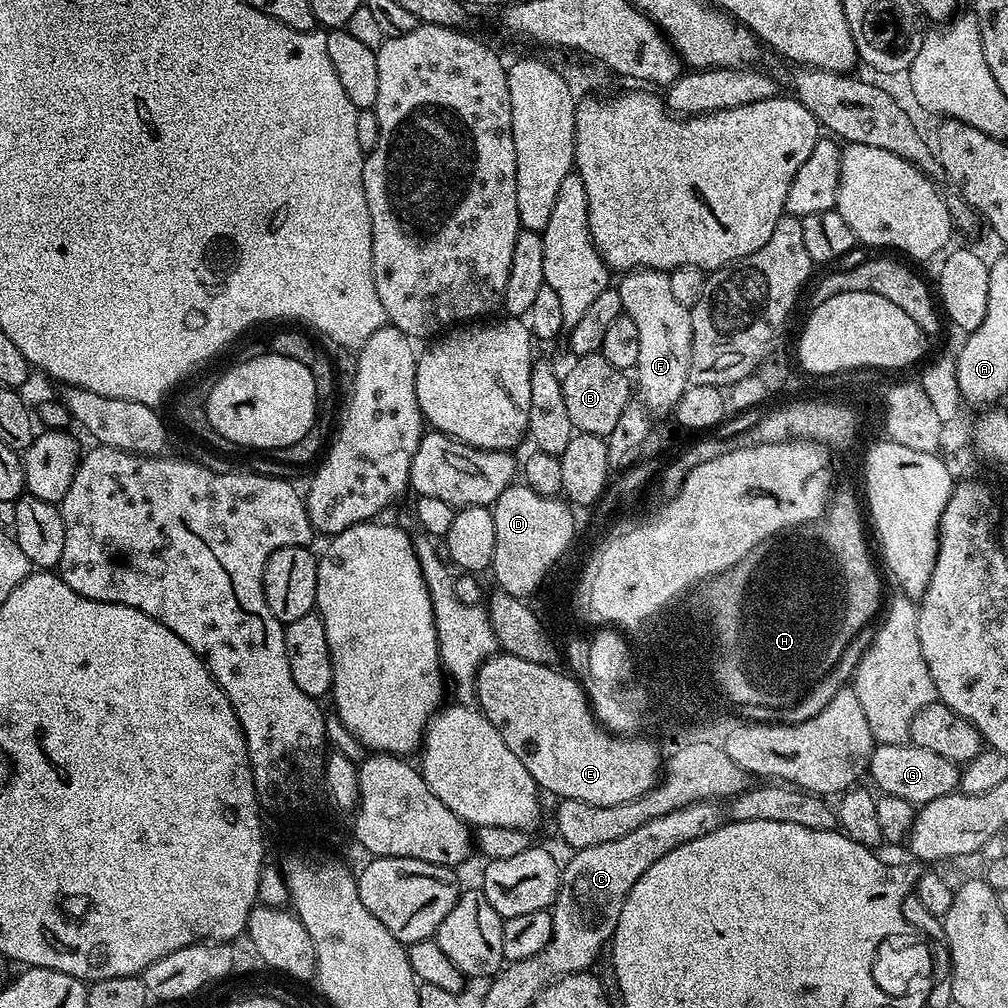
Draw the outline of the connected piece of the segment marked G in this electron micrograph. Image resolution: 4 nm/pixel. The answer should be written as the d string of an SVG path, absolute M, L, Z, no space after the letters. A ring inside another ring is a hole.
M876 744L872 749L872 757L868 763L867 779L872 779L880 787L879 791L885 796L906 798L914 806L934 802L934 798L942 798L957 791L960 787L961 765L954 763L950 758L942 758L942 754L933 754L931 750L922 750L922 746L907 744Z

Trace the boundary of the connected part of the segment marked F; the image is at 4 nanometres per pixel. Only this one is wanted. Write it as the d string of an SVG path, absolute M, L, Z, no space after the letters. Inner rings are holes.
M634 268L619 277L618 291L624 307L623 315L634 318L634 326L638 326L638 362L634 369L634 384L639 387L639 399L651 415L668 415L688 389L688 367L690 366L690 350L692 349L692 313L682 302L674 299L670 290L668 273L653 268Z

